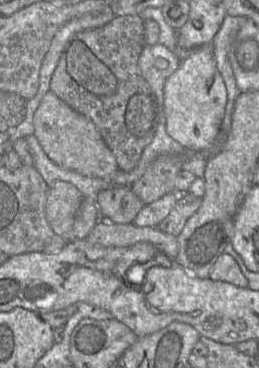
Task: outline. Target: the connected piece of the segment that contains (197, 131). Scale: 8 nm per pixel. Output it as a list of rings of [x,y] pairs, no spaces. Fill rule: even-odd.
[[[212,44],[196,48],[164,84],[168,135],[188,151],[198,152],[207,149],[219,134],[227,99],[225,82],[217,69]]]

